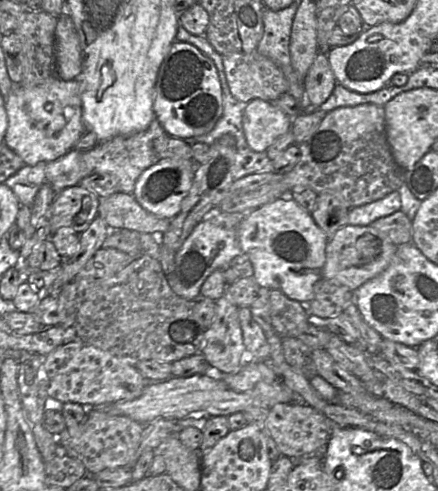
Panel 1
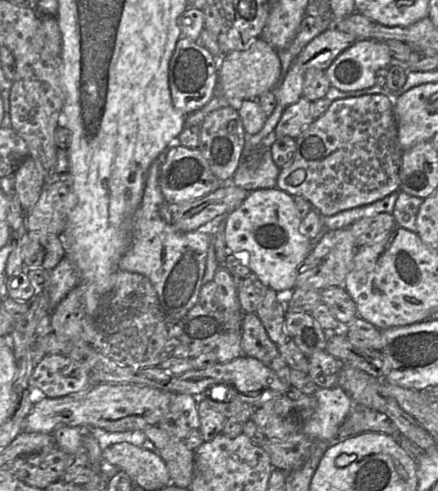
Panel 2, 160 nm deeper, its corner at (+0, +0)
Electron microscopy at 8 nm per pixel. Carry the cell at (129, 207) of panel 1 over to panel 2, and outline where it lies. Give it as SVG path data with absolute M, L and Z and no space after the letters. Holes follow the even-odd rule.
M276 187L271 189L259 189L251 191L249 192L246 199L242 202L242 204L238 208L236 208L233 212L231 212L230 214L222 214L215 217L213 220L200 226L198 228L198 231L209 234L212 237L212 244L213 244L213 235L215 234L215 230L219 226L219 224L225 221L225 219L227 219L225 228L225 242L229 250L233 253L240 253L241 256L243 256L248 261L248 266L251 269L252 273L256 274L259 280L269 289L272 289L276 292L289 292L293 290L296 284L297 270L312 250L310 239L300 232L300 225L302 223L302 219L298 214L294 197Z

